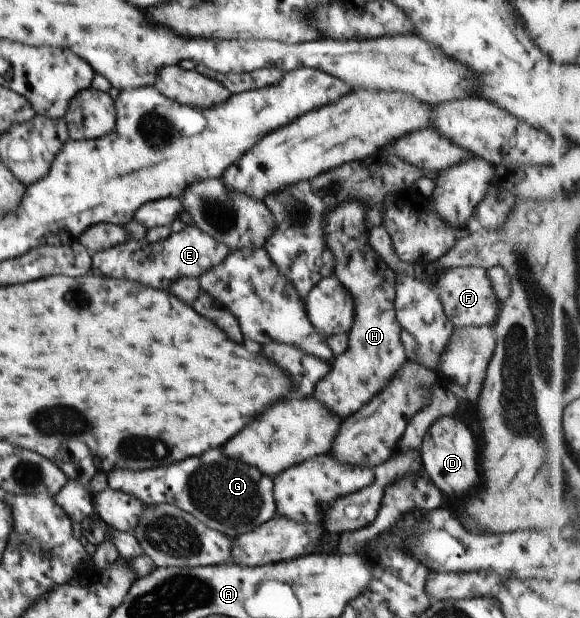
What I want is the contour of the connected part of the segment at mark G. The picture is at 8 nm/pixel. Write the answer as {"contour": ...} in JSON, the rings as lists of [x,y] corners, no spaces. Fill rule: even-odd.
{"contour":[[[208,450],[204,456],[140,472],[117,467],[107,474],[107,484],[110,489],[128,494],[146,506],[157,503],[175,505],[230,540],[259,528],[277,515],[272,478],[242,462],[228,460],[220,450]]]}

